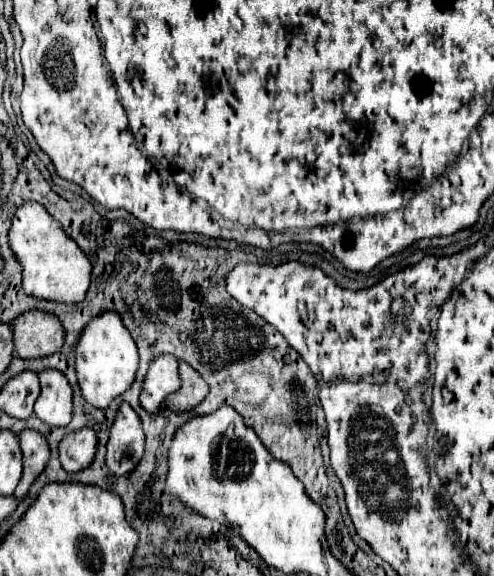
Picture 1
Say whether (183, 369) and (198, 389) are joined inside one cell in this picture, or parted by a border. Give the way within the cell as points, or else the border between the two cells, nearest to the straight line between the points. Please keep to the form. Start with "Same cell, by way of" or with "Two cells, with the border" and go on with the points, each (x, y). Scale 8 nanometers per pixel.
Same cell, by way of (194, 379)

